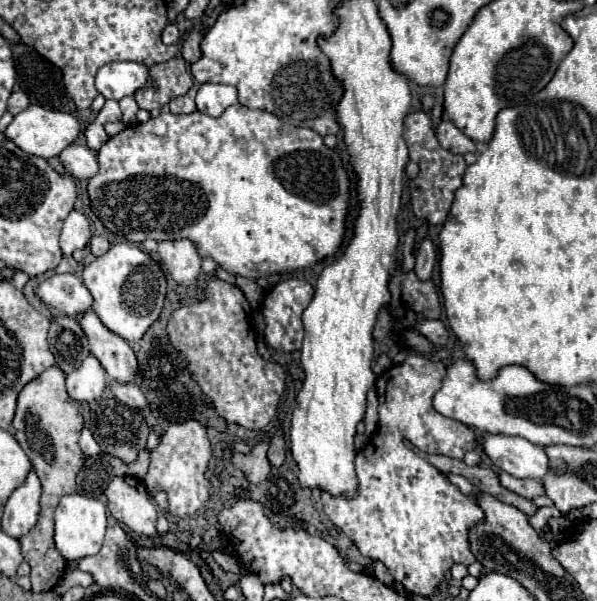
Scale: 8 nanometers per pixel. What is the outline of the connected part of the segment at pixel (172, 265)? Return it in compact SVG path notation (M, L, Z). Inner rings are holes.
M189 239L158 242L158 254L167 274L181 285L193 285L201 271L201 257Z

